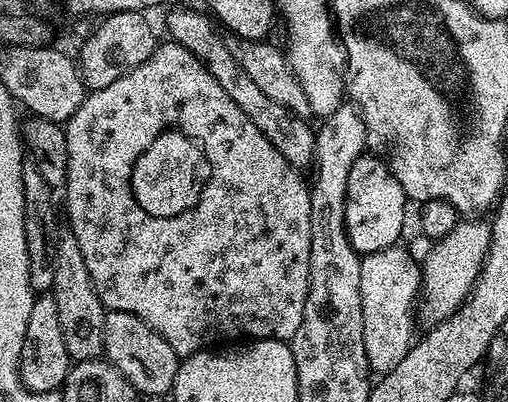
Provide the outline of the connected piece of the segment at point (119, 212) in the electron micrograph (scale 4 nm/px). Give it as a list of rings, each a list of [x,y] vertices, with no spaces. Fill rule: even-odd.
[[[172,41],[162,42],[151,53],[151,57],[147,57],[147,61],[143,61],[143,65],[139,65],[135,69],[131,69],[131,73],[119,77],[119,81],[111,81],[111,85],[107,85],[107,89],[89,91],[74,115],[64,124],[64,128],[67,137],[67,181],[63,188],[63,194],[65,194],[63,211],[64,214],[65,211],[69,214],[68,230],[72,231],[75,241],[79,241],[79,249],[83,249],[83,261],[87,261],[87,273],[91,273],[93,284],[103,306],[111,311],[135,313],[135,317],[139,317],[139,321],[147,321],[147,325],[151,325],[151,329],[155,329],[155,333],[159,333],[159,337],[163,337],[163,341],[167,341],[167,345],[171,345],[171,349],[175,349],[178,357],[193,355],[196,351],[203,351],[214,345],[224,344],[226,341],[292,340],[295,329],[299,329],[299,321],[303,321],[303,309],[307,305],[307,293],[309,292],[309,274],[311,273],[310,184],[307,182],[306,176],[304,179],[301,176],[304,174],[289,164],[287,157],[283,157],[283,153],[279,153],[279,149],[275,149],[275,145],[271,145],[271,141],[267,137],[263,137],[263,133],[259,133],[259,129],[255,129],[255,121],[251,121],[251,117],[247,117],[247,113],[243,113],[243,109],[239,109],[239,105],[235,105],[235,101],[231,101],[231,97],[227,97],[227,93],[219,85],[219,81],[215,81],[215,77],[211,77],[211,73],[202,65],[199,57],[195,57],[195,53],[183,49],[183,45]],[[161,163],[165,163],[165,175],[149,175],[149,171],[153,171],[153,167],[161,167]]]

